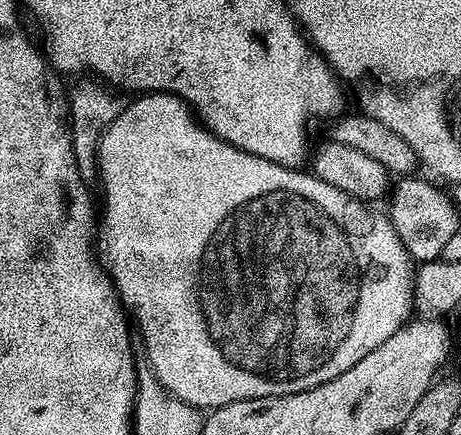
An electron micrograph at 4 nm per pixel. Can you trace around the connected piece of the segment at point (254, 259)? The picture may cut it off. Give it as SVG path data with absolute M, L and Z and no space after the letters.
M150 92L137 95L133 100L110 122L97 150L98 185L104 195L104 213L98 216L94 247L100 265L112 279L121 304L130 313L131 319L140 323L139 335L144 338L154 372L166 390L199 410L215 410L239 400L257 400L310 390L322 382L330 382L330 378L338 378L338 374L346 374L350 366L362 362L370 350L378 350L390 334L409 323L413 311L414 261L383 211L375 212L372 209L375 207L348 196L307 171L284 168L218 139L200 123L179 96Z

